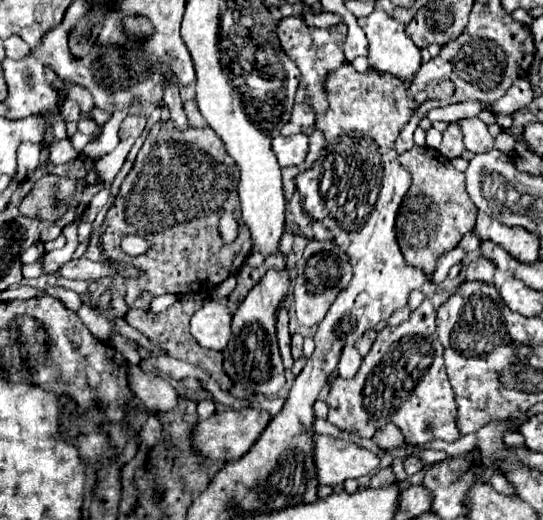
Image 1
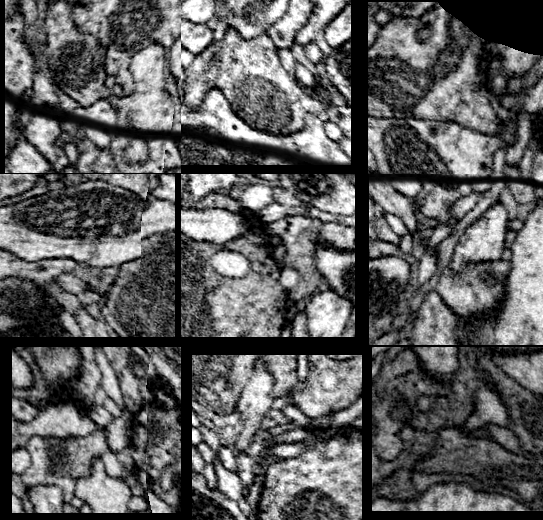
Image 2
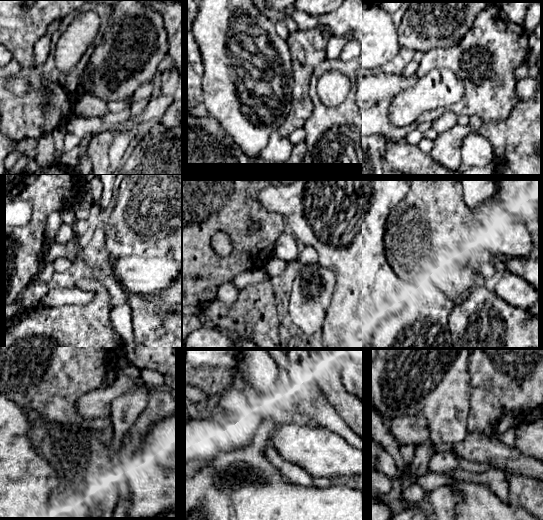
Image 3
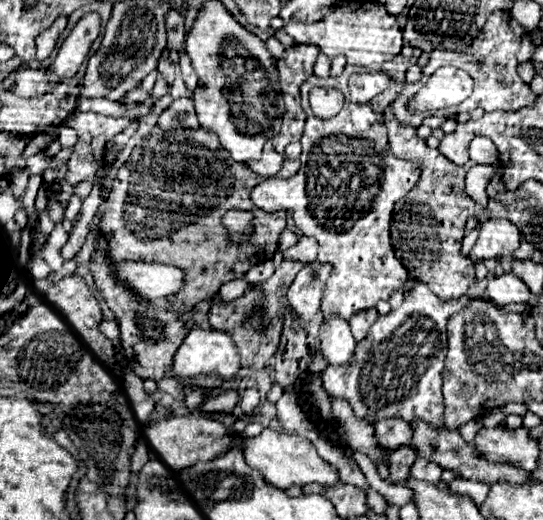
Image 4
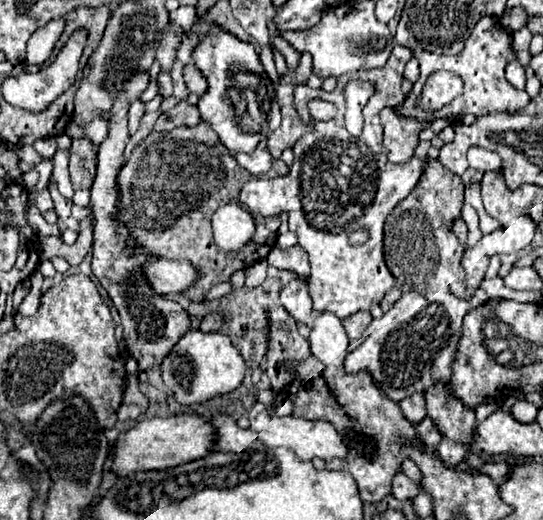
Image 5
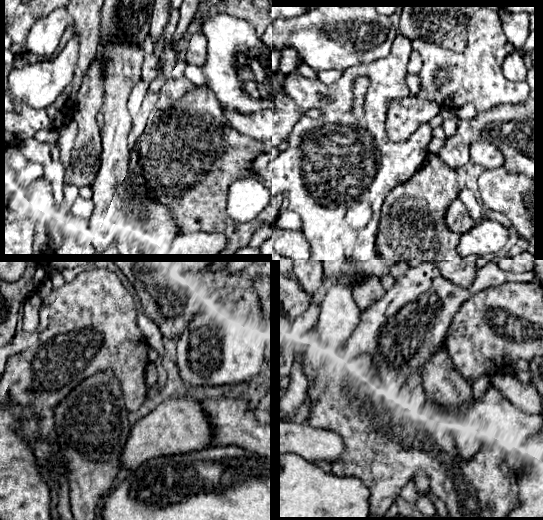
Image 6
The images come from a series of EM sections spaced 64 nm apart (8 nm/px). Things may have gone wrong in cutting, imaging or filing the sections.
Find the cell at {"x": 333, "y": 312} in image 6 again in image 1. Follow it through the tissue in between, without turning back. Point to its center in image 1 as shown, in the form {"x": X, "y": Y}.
{"x": 349, "y": 364}

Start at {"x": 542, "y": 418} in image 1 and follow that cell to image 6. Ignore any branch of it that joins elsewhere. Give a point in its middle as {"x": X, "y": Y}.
{"x": 493, "y": 421}

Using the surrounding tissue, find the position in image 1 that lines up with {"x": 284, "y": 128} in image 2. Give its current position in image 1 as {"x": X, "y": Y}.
{"x": 405, "y": 246}

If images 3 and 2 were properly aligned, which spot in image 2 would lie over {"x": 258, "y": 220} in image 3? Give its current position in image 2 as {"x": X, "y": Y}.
{"x": 215, "y": 218}

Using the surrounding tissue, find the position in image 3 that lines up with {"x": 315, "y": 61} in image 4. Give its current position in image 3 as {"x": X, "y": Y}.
{"x": 323, "y": 51}

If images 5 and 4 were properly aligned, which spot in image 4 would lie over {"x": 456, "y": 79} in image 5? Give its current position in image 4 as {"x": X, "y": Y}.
{"x": 465, "y": 77}

